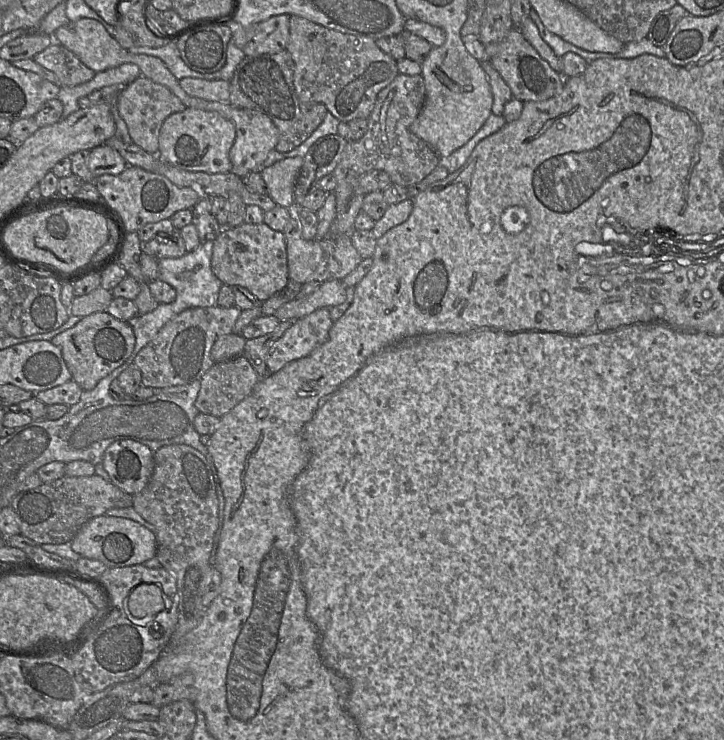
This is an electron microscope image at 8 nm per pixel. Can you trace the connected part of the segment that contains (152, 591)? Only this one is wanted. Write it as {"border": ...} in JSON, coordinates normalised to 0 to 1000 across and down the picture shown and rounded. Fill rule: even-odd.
{"border":[[[193,789],[174,808],[174,830],[181,839],[211,836],[236,820],[235,808],[214,789]]]}

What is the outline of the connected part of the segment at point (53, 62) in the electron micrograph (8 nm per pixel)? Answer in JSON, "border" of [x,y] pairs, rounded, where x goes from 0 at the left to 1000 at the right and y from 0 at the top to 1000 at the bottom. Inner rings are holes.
{"border":[[[79,57],[50,73],[46,81],[72,96],[79,103],[83,118],[116,114],[128,107],[133,100],[101,70]]]}

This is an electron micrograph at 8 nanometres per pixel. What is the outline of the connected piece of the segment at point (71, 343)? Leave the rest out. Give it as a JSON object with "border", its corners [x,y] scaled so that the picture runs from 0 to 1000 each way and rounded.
{"border":[[[134,422],[113,428],[101,442],[73,455],[70,464],[84,473],[98,512],[120,528],[173,489],[184,474],[186,453],[177,435],[163,432],[146,422]]]}

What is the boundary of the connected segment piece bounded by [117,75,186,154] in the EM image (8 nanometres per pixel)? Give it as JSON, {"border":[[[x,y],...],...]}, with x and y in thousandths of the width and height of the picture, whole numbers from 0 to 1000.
{"border":[[[198,101],[171,118],[162,136],[163,154],[173,165],[182,192],[207,208],[218,208],[220,180],[227,162],[233,155],[256,147],[251,136],[231,118]]]}

